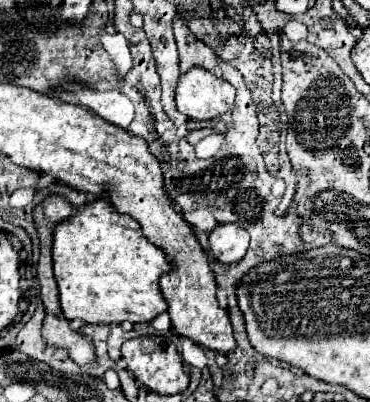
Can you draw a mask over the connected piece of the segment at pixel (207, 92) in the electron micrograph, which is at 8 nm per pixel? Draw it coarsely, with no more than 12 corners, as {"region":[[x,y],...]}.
{"region":[[203,68],[177,84],[177,110],[213,120],[233,108],[235,88]]}

